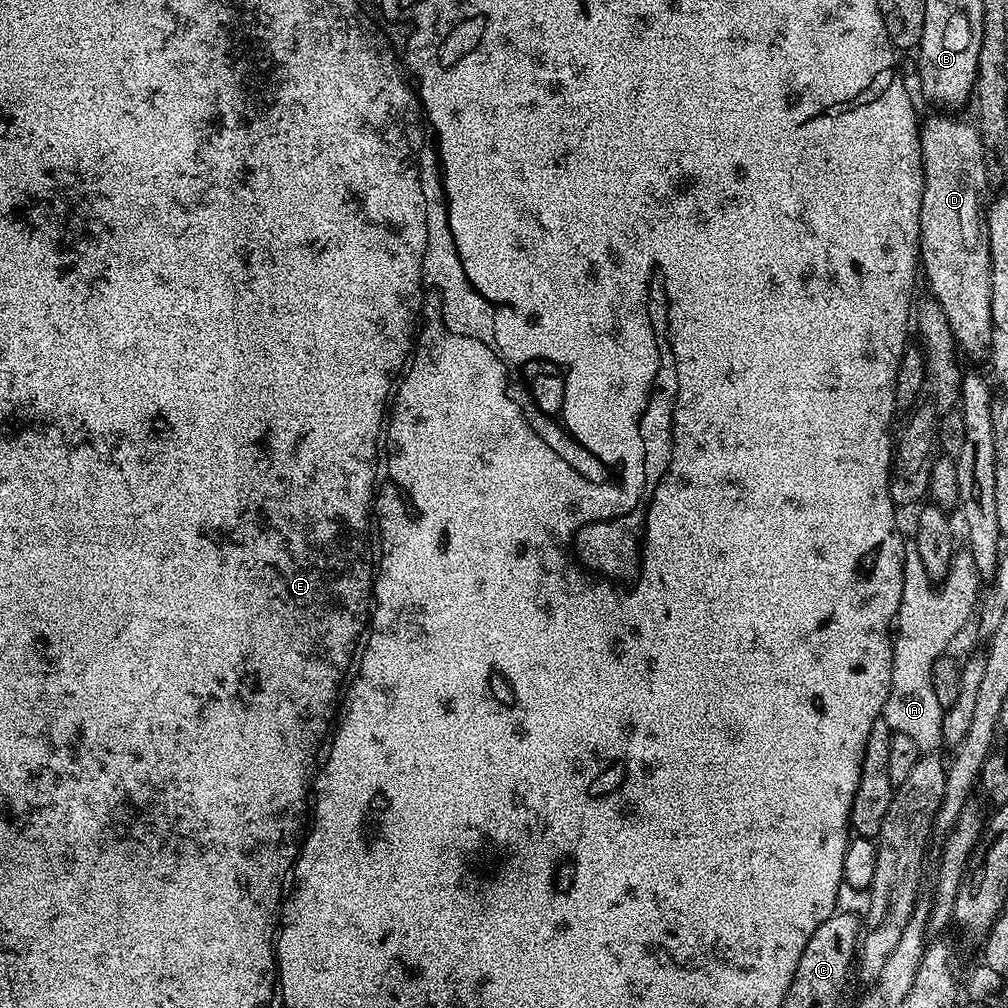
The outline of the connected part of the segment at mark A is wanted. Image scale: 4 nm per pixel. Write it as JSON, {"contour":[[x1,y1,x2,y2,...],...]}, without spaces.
{"contour":[[914,550,905,551,902,602,894,621,890,694,886,698,882,719,893,732,907,734,921,753,935,753,936,747,944,744,942,722,945,708,938,704,934,694,932,667,936,659,949,651,948,643,963,630,964,623,973,619,981,592,982,581,968,550,957,551,947,576,936,587,930,583,919,554]]}

